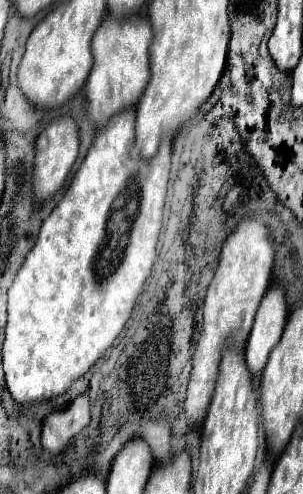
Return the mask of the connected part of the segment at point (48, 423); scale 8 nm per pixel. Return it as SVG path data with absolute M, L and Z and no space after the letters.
M88 393L76 397L70 407L54 411L42 425L42 447L50 453L60 453L72 437L76 437L90 423Z

